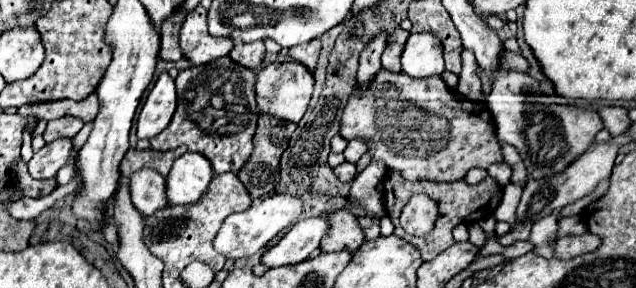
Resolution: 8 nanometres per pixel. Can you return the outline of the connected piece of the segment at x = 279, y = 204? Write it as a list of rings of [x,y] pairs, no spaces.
[[[277,194],[277,196],[269,196],[265,198],[263,202],[259,204],[253,204],[251,208],[247,208],[245,212],[237,212],[237,214],[231,214],[219,234],[217,234],[217,240],[215,240],[215,250],[225,254],[227,258],[231,260],[237,260],[237,258],[245,258],[245,256],[253,256],[253,254],[261,254],[267,246],[267,242],[271,238],[275,238],[281,230],[285,230],[287,226],[291,226],[293,222],[299,220],[301,216],[301,210],[303,210],[303,202],[299,196],[291,196],[291,194]]]

